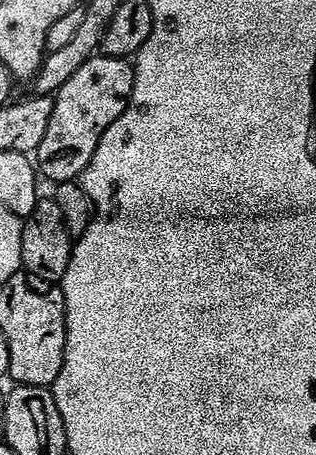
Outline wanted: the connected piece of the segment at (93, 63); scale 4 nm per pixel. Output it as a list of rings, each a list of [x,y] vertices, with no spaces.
[[[97,56],[86,60],[66,84],[54,96],[54,116],[50,116],[50,128],[46,128],[46,140],[42,140],[34,158],[38,170],[52,184],[77,181],[86,172],[98,152],[98,144],[106,132],[112,129],[114,120],[126,112],[132,101],[135,65],[127,58]]]

